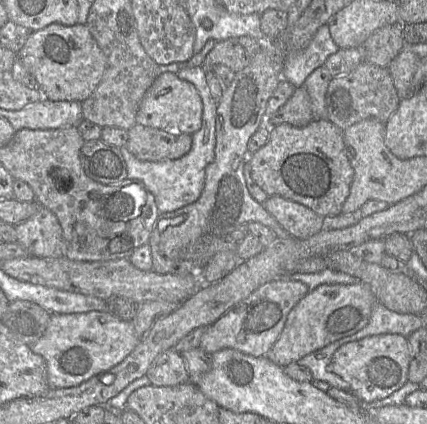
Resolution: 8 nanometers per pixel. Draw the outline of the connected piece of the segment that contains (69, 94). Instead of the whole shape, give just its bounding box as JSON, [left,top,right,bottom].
[19,23,106,101]

